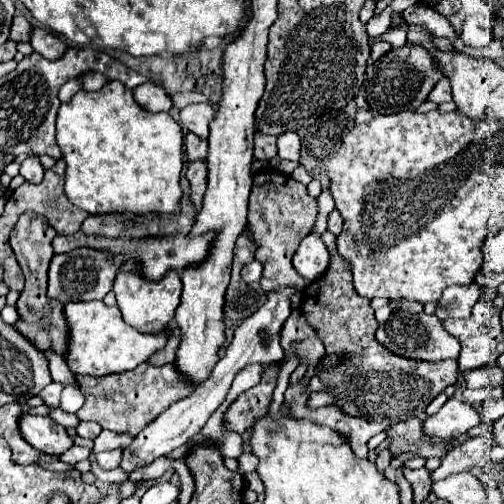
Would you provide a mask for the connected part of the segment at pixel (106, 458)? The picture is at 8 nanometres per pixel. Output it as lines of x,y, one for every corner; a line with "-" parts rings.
115,449
96,454
99,466
104,470
111,470
118,467
122,460
122,450

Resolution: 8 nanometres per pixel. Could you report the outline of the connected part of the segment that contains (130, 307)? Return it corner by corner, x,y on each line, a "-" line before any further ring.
119,271
113,291
125,323
129,323
141,333
161,333
161,329
165,331
169,327
169,323
175,317
175,309
179,307
181,279
179,273
171,273
171,277
163,277
163,281
155,281
155,285
147,285
147,281
139,281
139,277
131,277
129,273

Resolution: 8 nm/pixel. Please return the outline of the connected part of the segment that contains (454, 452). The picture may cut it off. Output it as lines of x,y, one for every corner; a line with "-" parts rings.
483,435
469,437
461,447
455,447
447,453
447,457
441,461
441,467
431,473
431,479
439,481
441,477
463,473
473,467
489,469
493,465
489,461
489,449
491,449
491,443
487,443
487,437

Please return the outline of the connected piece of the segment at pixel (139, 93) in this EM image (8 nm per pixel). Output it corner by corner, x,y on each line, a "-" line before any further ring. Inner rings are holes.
143,83
139,87
133,89
133,99
139,107
151,111
151,113
159,113
159,111
169,111
171,109
171,99
169,95
153,83

